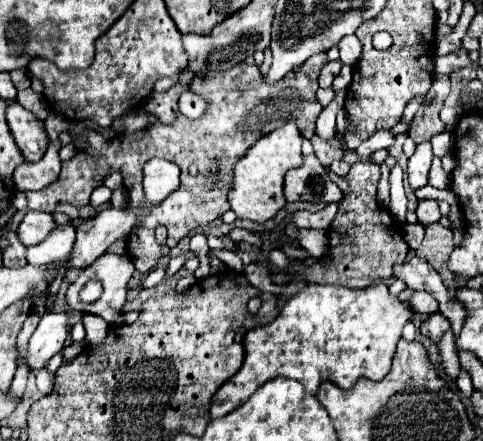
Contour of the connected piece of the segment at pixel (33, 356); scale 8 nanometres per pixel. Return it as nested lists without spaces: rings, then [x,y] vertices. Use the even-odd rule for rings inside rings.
[[[45,312],[37,330],[29,338],[25,358],[31,368],[43,368],[57,352],[63,350],[69,336],[67,318],[63,312]]]

